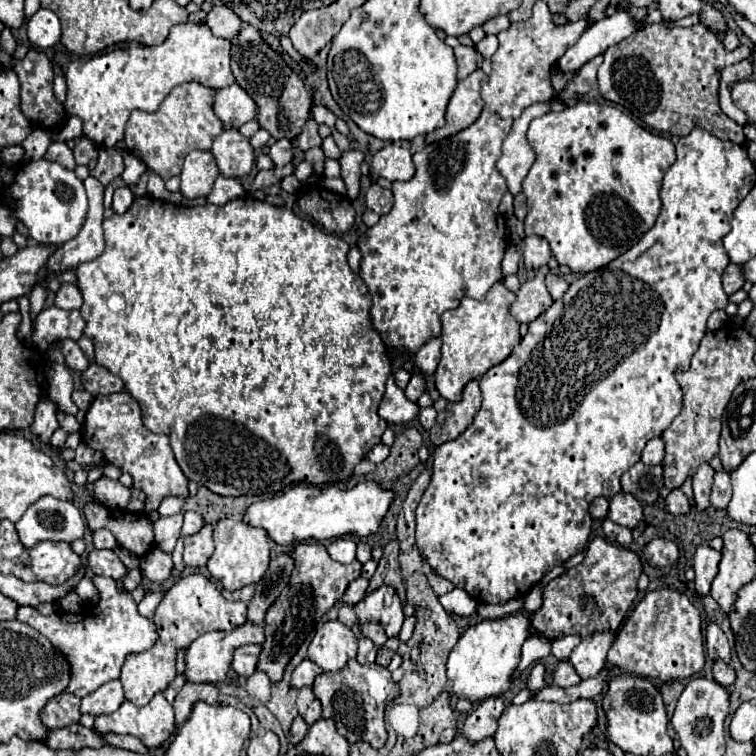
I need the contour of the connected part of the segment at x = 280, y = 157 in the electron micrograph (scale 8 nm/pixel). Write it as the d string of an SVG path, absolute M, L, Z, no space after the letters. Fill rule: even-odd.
M287 138L277 140L277 142L271 146L269 156L271 156L271 160L273 160L277 166L283 166L285 162L291 160L291 142L289 142Z

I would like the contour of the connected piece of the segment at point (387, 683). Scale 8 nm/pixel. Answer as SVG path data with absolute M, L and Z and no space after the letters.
M349 660L339 672L319 674L313 684L313 692L323 704L323 718L333 718L339 734L345 736L349 744L359 740L369 742L373 748L381 748L385 744L385 706L399 696L399 686L391 680L391 672L385 666L361 666L357 660Z

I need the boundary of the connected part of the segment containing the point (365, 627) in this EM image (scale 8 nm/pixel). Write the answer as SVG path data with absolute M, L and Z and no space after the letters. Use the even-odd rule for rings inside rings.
M369 622L369 624L359 624L359 630L361 630L361 634L363 634L365 638L373 640L375 646L383 646L385 640L387 640L387 636L385 636L385 632L383 632L383 628L381 628L379 624L373 624L373 622Z

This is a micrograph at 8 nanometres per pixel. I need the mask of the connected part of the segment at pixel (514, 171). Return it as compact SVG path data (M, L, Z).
M537 102L529 108L525 108L523 114L513 122L513 128L507 134L507 138L503 140L503 154L495 166L501 172L501 176L505 178L507 188L513 196L521 192L521 182L535 162L535 154L525 138L529 122L535 116L543 116L549 110L551 110L551 102Z

